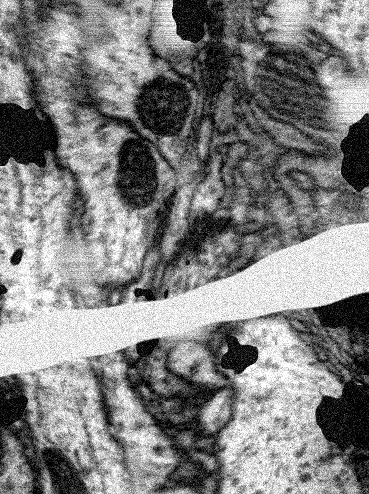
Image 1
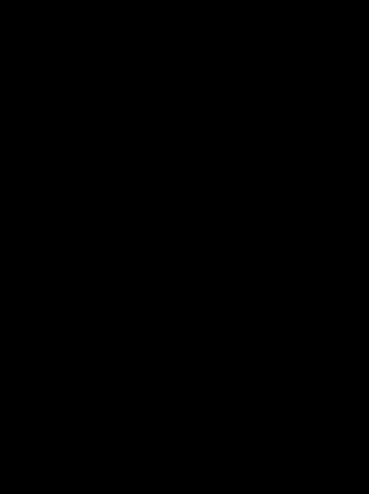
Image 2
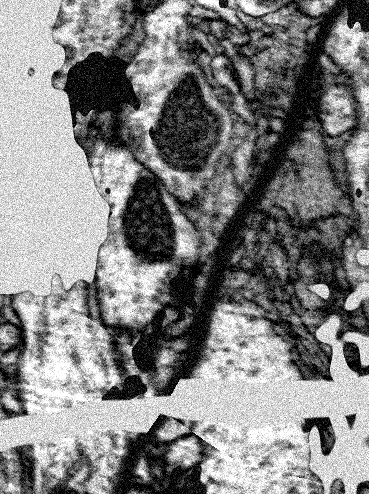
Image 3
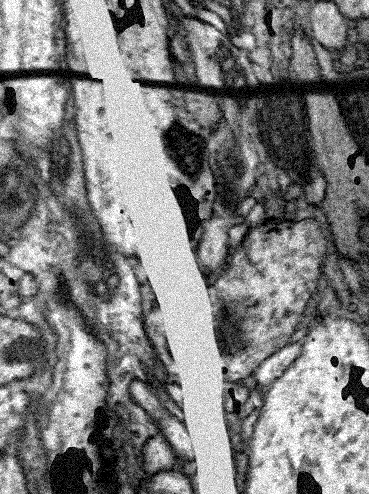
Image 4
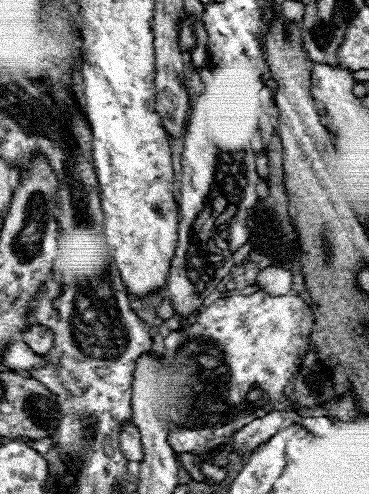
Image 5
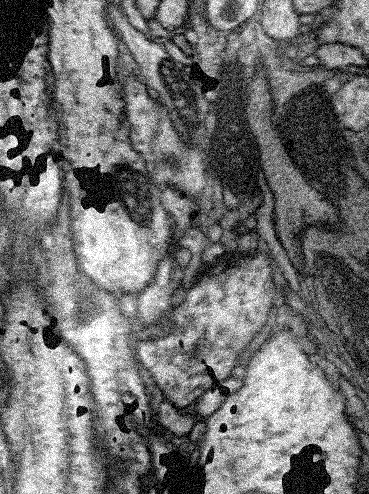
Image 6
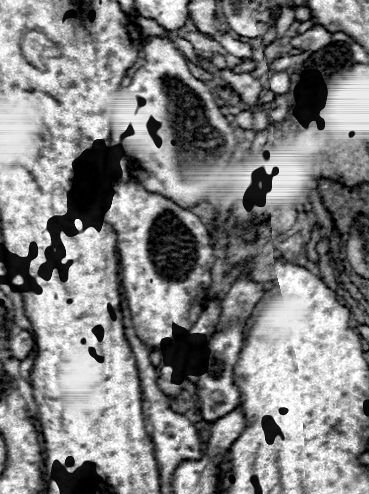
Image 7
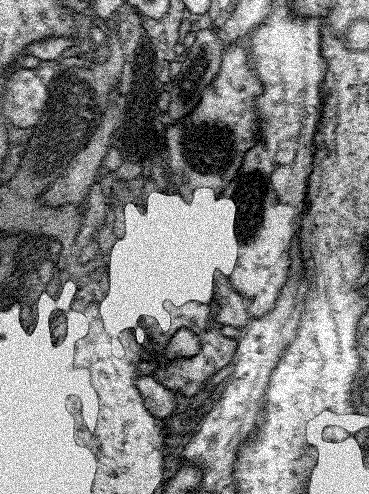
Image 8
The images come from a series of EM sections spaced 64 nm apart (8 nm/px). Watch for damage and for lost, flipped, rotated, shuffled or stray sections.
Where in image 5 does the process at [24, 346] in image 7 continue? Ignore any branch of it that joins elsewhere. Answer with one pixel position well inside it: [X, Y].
[39, 339]

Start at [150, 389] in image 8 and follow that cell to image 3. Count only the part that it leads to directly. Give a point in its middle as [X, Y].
[179, 455]

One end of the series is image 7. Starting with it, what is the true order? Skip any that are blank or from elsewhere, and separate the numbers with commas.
7, 3, 1, 8, 6, 4, 5

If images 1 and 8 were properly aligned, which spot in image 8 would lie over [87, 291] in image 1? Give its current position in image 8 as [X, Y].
[272, 333]

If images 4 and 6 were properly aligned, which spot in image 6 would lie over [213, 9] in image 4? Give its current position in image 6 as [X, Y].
[162, 33]

